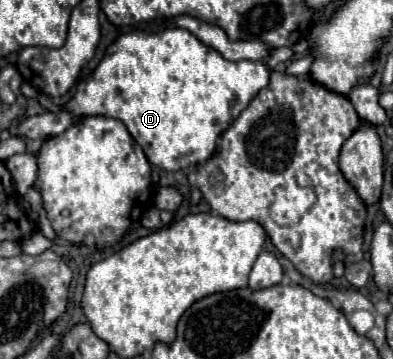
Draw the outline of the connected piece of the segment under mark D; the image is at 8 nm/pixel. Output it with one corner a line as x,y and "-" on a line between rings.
166,28
162,32
136,30
122,34
108,46
90,82
80,84
72,100
58,106
58,110
68,110
72,116
100,114
122,120
132,138
144,148
144,154
152,166
178,172
192,164
206,162
214,154
218,138
232,126
248,102
252,102
252,98
268,86
268,82
270,70
264,62
230,62
184,28

